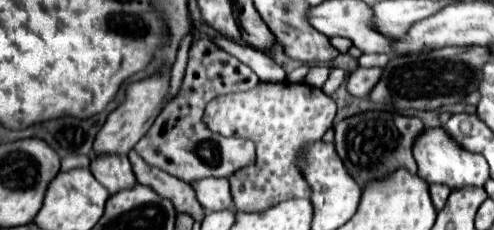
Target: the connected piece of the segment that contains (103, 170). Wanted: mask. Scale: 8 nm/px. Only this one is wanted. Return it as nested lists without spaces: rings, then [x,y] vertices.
[[[118,154],[94,156],[90,170],[96,176],[96,180],[102,182],[106,190],[110,190],[110,194],[126,190],[128,186],[136,186],[136,176],[126,156],[118,156]]]

